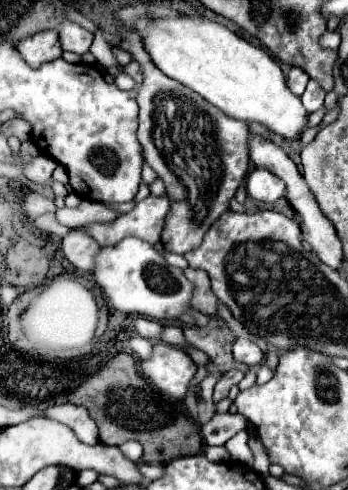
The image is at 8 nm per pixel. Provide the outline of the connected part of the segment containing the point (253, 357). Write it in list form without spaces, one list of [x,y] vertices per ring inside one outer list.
[[[240,337],[234,343],[234,359],[240,363],[246,363],[246,365],[260,365],[264,361],[264,353],[254,341]]]

